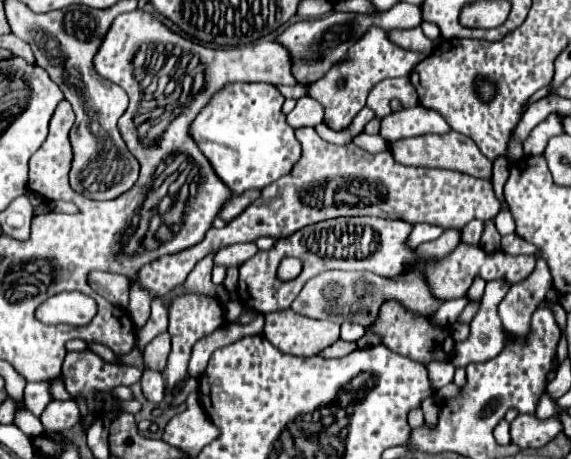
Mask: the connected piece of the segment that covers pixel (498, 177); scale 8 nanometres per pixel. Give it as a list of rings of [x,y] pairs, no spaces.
[[[498,157],[493,163],[492,183],[495,196],[501,203],[501,209],[507,209],[508,205],[504,199],[503,188],[509,177],[510,163],[505,157]]]

